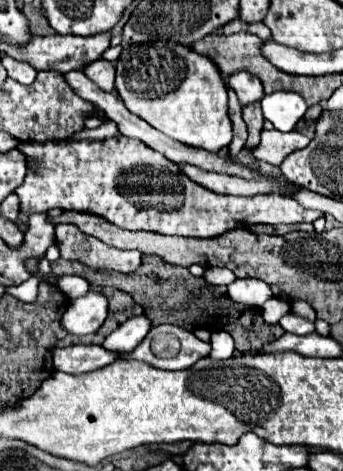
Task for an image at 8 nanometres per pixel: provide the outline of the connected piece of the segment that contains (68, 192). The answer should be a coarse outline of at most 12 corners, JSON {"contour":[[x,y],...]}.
{"contour":[[120,133],[18,143],[24,219],[218,237],[314,223],[282,195],[218,195]]}

